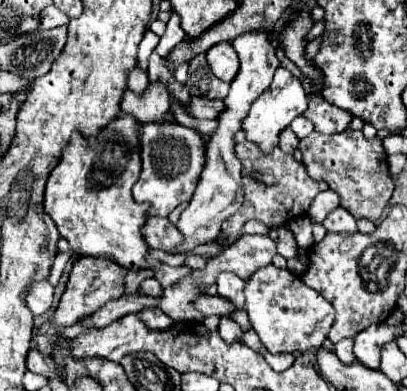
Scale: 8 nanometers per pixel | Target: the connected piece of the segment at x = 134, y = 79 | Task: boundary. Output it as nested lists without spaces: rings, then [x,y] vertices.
[[[137,61],[135,69],[133,69],[133,71],[129,73],[129,77],[127,77],[127,87],[129,87],[131,91],[135,91],[135,93],[141,93],[141,91],[145,91],[147,85],[149,85],[147,71],[141,69],[141,67],[139,67],[139,61]]]

